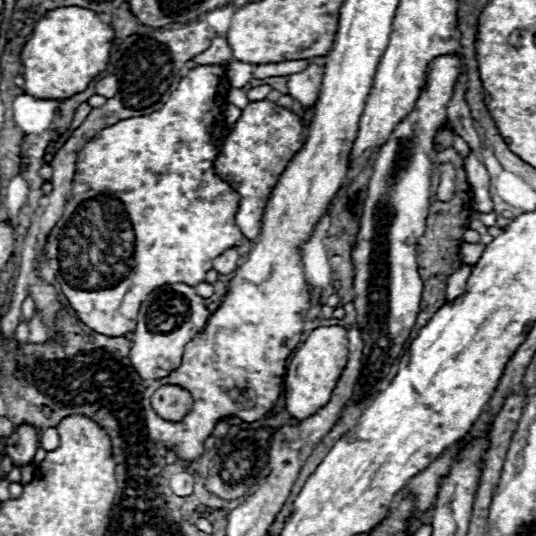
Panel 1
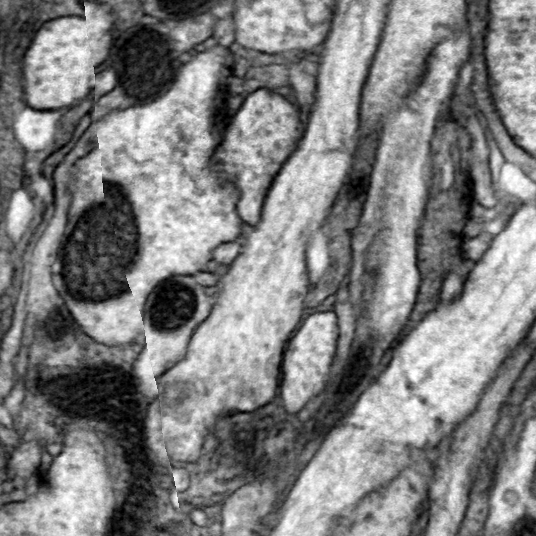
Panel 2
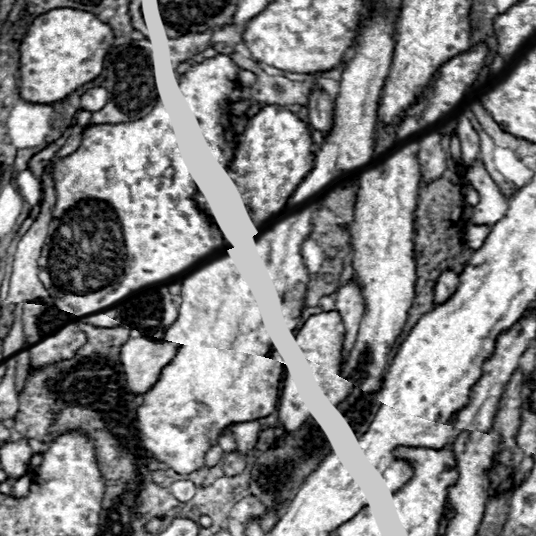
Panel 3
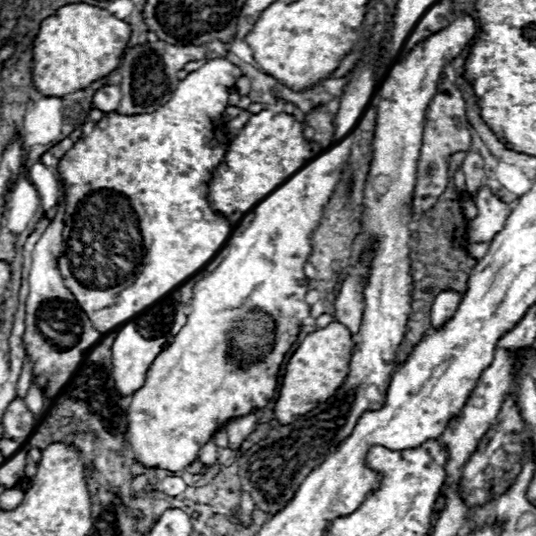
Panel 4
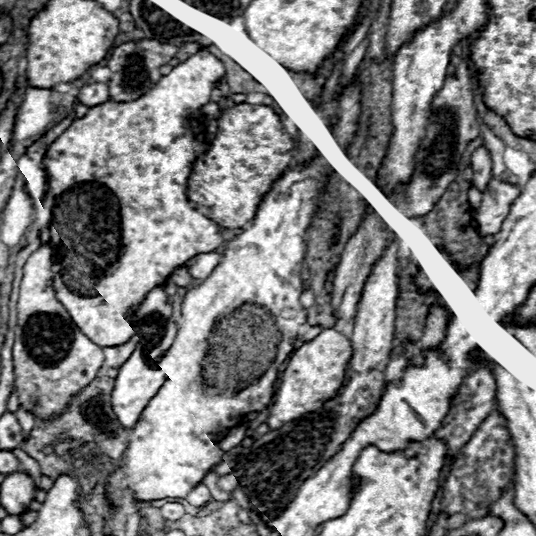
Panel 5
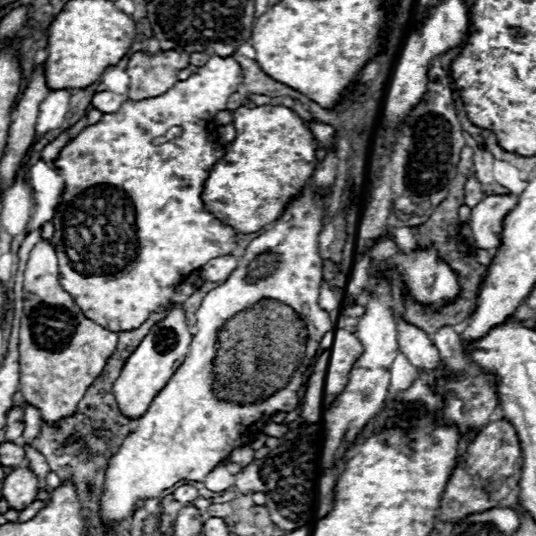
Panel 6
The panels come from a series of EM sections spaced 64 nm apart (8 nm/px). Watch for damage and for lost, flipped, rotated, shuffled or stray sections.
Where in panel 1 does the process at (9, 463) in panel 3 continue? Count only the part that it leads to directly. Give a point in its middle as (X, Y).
(22, 447)

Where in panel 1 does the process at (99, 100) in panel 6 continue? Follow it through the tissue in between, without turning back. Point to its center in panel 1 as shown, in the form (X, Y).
(108, 87)

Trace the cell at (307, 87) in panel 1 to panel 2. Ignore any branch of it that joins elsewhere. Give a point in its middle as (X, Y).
(302, 77)

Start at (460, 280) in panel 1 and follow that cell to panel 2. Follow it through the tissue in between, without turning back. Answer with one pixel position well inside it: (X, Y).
(452, 289)

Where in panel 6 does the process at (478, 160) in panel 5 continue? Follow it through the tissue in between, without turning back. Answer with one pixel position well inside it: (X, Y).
(473, 189)

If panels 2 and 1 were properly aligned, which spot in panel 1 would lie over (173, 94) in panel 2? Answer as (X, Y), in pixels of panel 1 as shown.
(171, 104)

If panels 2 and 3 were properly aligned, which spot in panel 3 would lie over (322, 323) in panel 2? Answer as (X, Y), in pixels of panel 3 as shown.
(324, 321)

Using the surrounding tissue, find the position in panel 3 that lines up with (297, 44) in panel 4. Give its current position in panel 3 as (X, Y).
(299, 41)

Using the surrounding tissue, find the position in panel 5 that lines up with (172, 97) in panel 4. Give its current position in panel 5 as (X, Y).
(157, 90)

